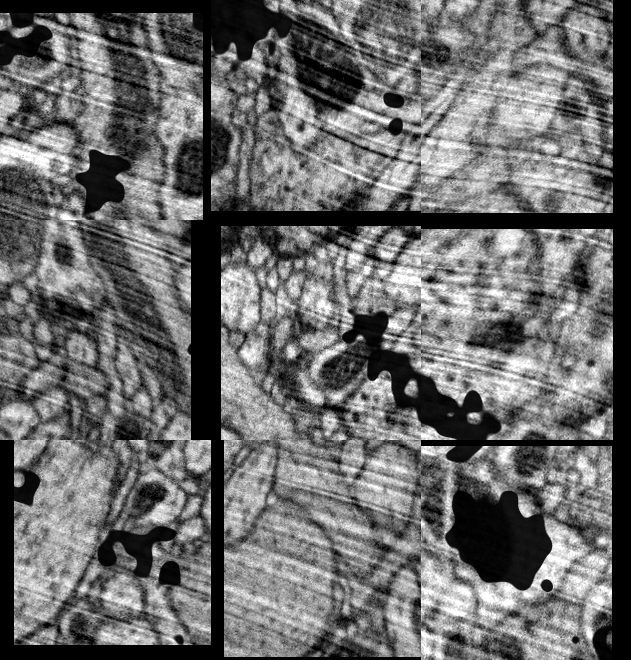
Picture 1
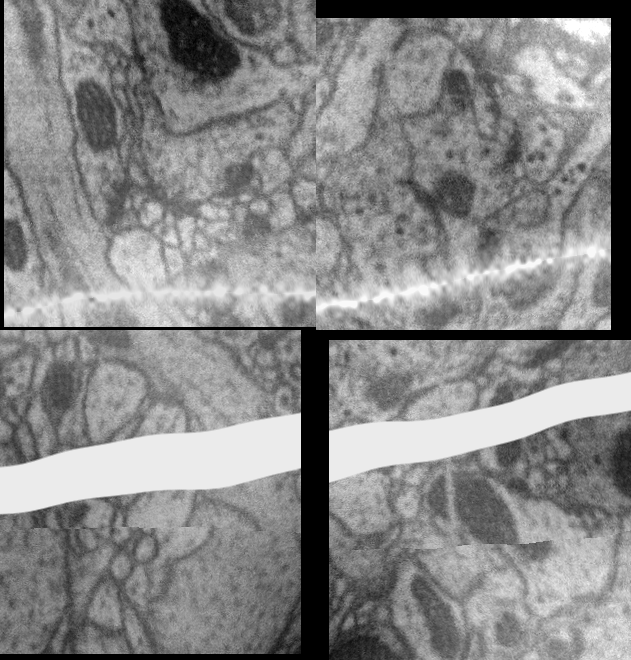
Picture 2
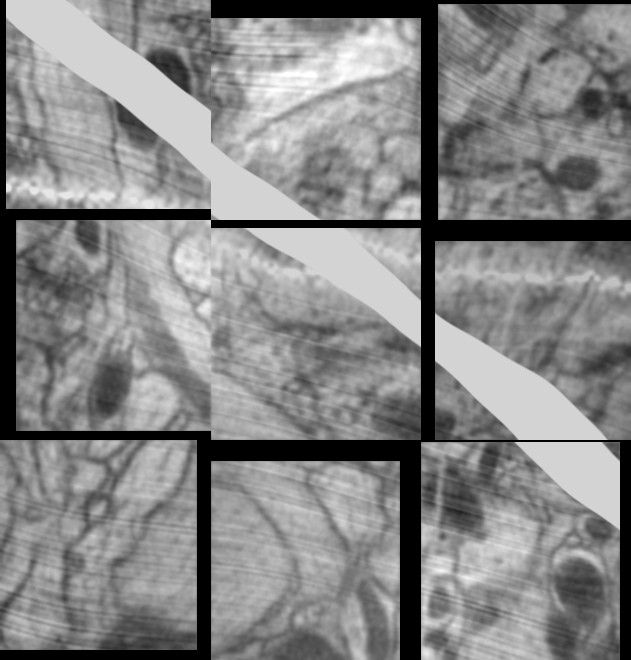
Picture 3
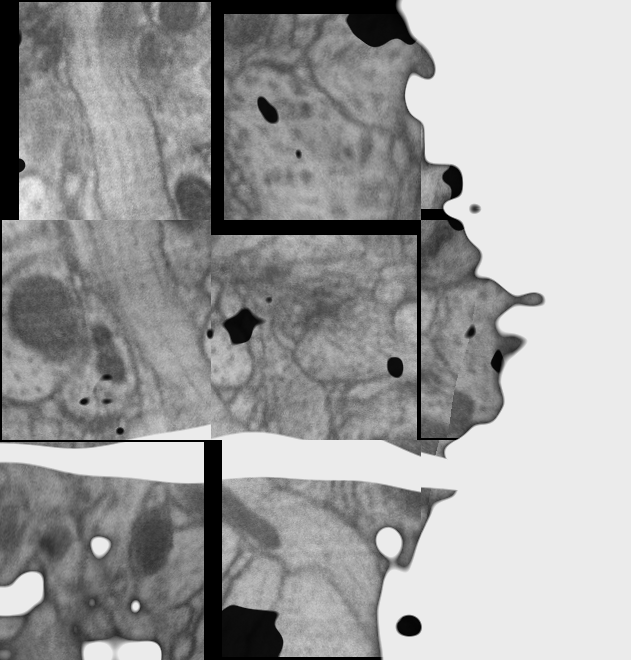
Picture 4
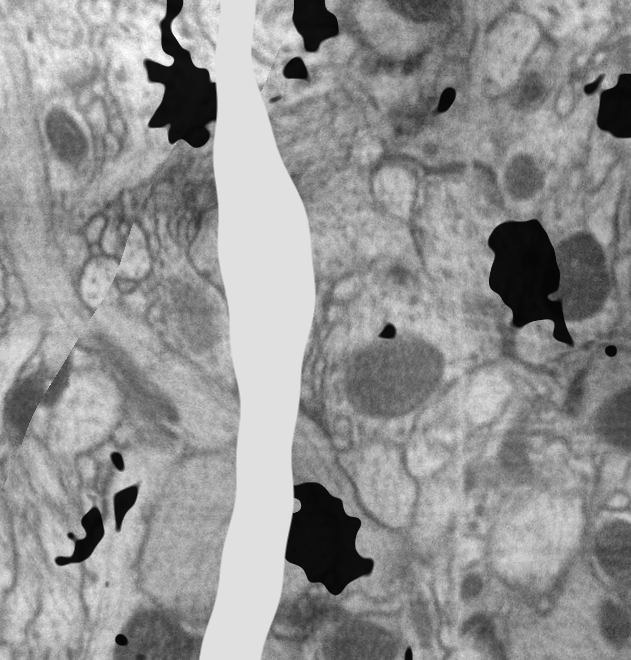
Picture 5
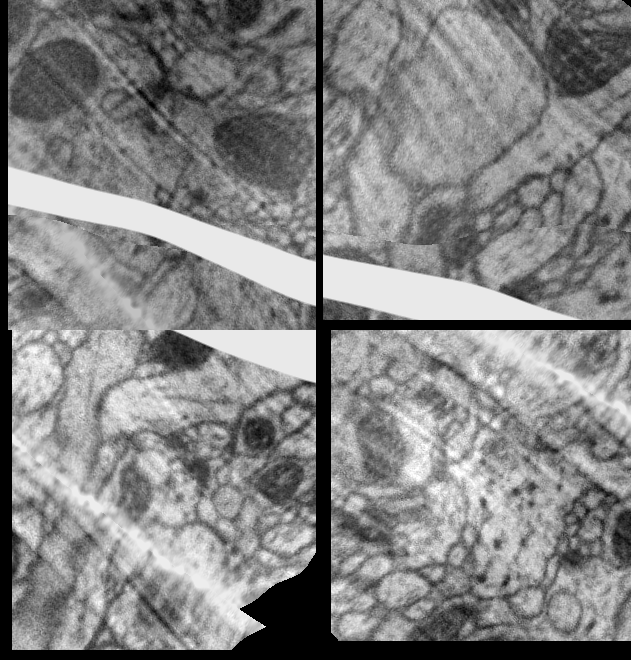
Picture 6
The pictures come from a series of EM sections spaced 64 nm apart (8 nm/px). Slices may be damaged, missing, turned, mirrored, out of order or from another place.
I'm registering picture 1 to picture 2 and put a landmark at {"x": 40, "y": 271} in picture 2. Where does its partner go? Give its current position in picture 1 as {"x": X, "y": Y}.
{"x": 97, "y": 282}

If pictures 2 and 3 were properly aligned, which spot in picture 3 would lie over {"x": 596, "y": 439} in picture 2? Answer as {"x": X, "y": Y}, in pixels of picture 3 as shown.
{"x": 628, "y": 427}

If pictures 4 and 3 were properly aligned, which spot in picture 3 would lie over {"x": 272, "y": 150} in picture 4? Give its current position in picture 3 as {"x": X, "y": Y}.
{"x": 261, "y": 38}

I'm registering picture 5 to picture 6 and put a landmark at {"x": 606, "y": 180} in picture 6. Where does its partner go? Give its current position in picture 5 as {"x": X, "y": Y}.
{"x": 52, "y": 570}

